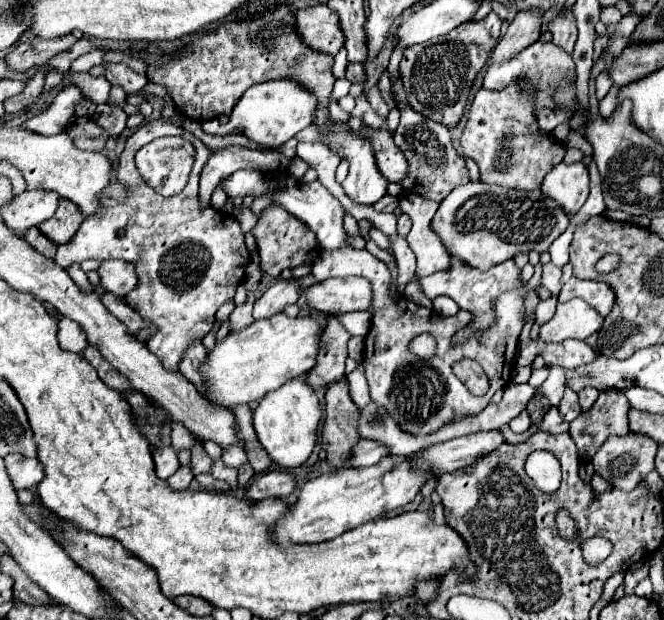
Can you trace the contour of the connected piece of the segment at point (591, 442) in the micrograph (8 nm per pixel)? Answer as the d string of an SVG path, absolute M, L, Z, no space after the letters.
M600 393L590 411L580 413L570 423L570 437L578 447L578 457L582 461L590 461L598 447L610 435L626 435L628 429L628 401L622 393Z

